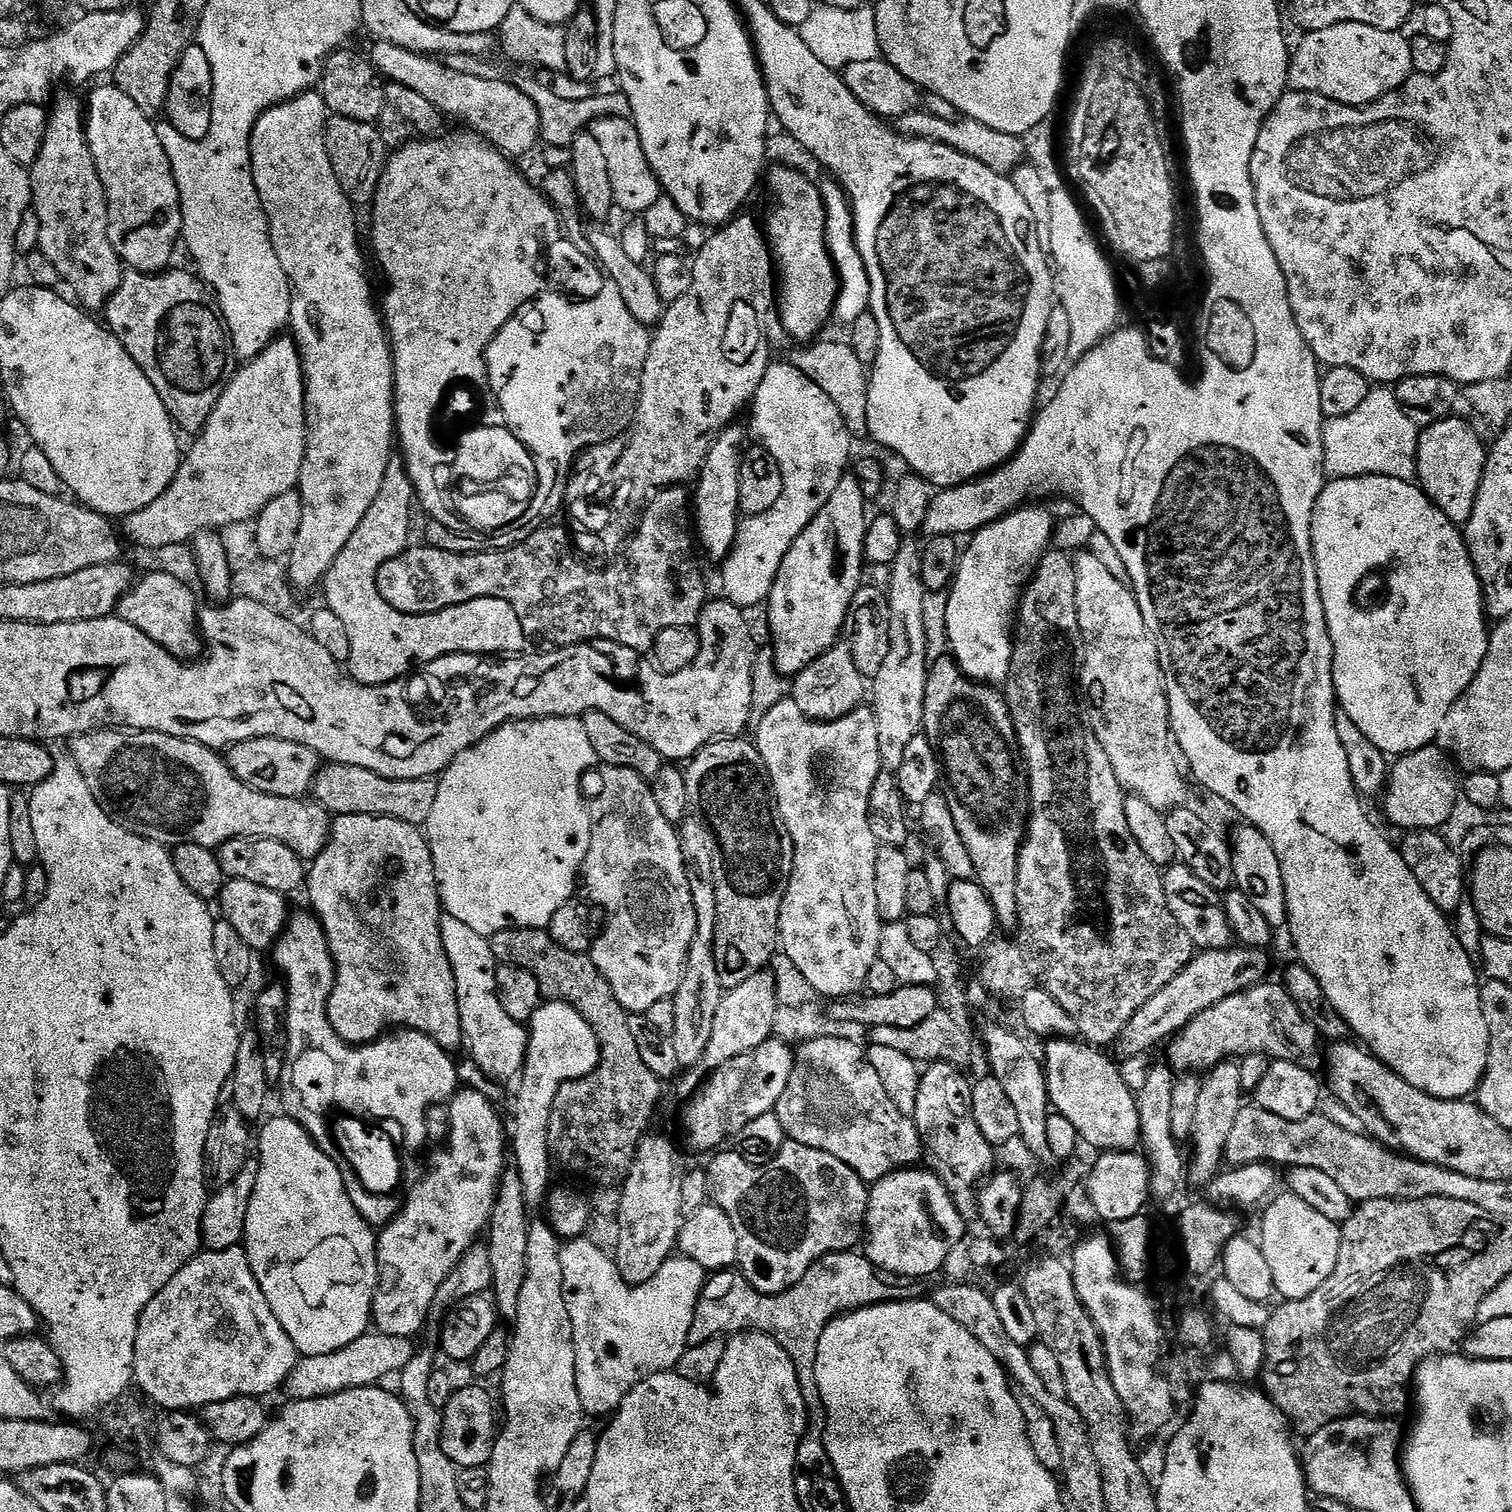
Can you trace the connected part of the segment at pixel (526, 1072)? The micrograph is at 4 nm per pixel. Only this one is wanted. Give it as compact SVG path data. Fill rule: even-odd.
M564 1000L541 1003L528 1023L528 1050L521 1071L520 1090L516 1100L517 1173L525 1197L532 1198L545 1192L550 1182L549 1122L554 1098L561 1086L589 1076L600 1064L600 1040L585 1016Z

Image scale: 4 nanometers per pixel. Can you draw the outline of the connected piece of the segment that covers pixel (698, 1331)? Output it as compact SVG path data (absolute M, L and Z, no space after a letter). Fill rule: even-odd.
M859 1251L835 1252L829 1256L823 1256L817 1264L792 1288L778 1293L776 1296L766 1296L763 1292L756 1292L754 1286L750 1286L748 1279L740 1275L736 1270L720 1270L716 1276L707 1281L703 1292L700 1293L700 1301L694 1314L694 1322L690 1326L688 1335L689 1345L701 1344L707 1340L715 1340L721 1334L735 1334L745 1330L754 1332L767 1332L773 1336L792 1357L796 1365L803 1365L803 1360L815 1361L816 1347L822 1338L822 1330L831 1320L846 1312L855 1312L857 1308L868 1308L872 1304L886 1304L890 1300L914 1300L925 1295L923 1283L920 1282L889 1282L881 1273L868 1261L867 1255Z

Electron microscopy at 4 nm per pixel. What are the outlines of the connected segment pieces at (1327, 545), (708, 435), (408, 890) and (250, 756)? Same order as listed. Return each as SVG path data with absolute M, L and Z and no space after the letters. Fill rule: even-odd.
M1359 476L1358 478L1342 478L1341 480L1329 479L1325 483L1322 494L1318 498L1318 502L1312 511L1312 557L1316 563L1320 597L1322 598L1322 606L1326 614L1328 633L1332 639L1332 677L1334 678L1334 686L1336 687L1336 703L1338 708L1350 716L1354 725L1358 726L1358 730L1370 740L1380 753L1387 754L1389 757L1399 758L1408 752L1418 750L1420 747L1431 745L1440 735L1440 727L1446 718L1446 714L1452 709L1454 702L1467 690L1472 679L1478 674L1478 670L1486 658L1488 638L1490 635L1490 624L1487 624L1489 621L1486 619L1486 609L1484 606L1484 589L1480 587L1480 579L1476 573L1476 567L1472 565L1472 559L1468 553L1468 545L1464 542L1461 529L1457 525L1452 524L1450 518L1446 518L1446 514L1442 514L1442 510L1438 510L1438 506L1433 504L1431 498L1424 493L1423 488L1417 486L1411 480L1399 480L1398 478L1390 478L1389 476Z
M737 215L728 221L727 224L717 227L716 232L700 248L696 260L691 265L693 282L690 290L683 294L682 298L669 303L664 313L663 320L660 321L652 336L652 345L650 354L646 358L646 366L642 374L642 386L640 387L640 406L636 410L636 418L629 426L627 432L623 432L618 438L614 438L605 444L599 444L593 448L587 448L584 452L576 457L574 471L569 475L568 487L566 489L566 512L572 515L572 524L570 523L570 532L574 537L574 547L577 553L588 556L604 556L607 552L612 552L616 547L623 545L629 539L630 533L634 528L634 521L638 516L638 509L653 494L662 488L673 486L684 486L701 475L704 463L708 460L708 455L712 449L712 443L717 436L733 423L732 420L740 411L747 409L752 401L756 398L756 391L762 386L764 372L768 369L770 357L768 357L768 336L764 333L764 328L760 325L760 316L756 313L756 308L773 307L774 304L774 268L769 260L769 246L766 239L765 229L752 216Z
M350 814L349 816L337 816L331 821L330 831L328 833L328 845L318 853L316 859L311 861L310 867L306 872L306 893L308 892L308 900L311 911L320 918L320 925L324 927L324 933L328 939L328 948L332 952L332 961L336 963L336 985L332 987L332 997L328 999L328 1020L334 1026L334 1030L340 1035L341 1038L348 1044L353 1046L359 1046L362 1044L370 1044L373 1040L380 1039L381 1036L385 1035L389 1030L395 1029L399 1026L401 1029L412 1028L416 1032L424 1032L434 1042L438 1042L438 1046L442 1046L450 1054L456 1054L459 1048L465 1047L466 1041L464 1038L464 1031L462 1030L462 1022L460 1021L460 1007L456 1001L456 979L452 973L452 967L448 961L448 955L444 949L444 943L442 942L442 934L440 933L440 922L442 919L442 909L440 907L440 891L436 888L436 875L432 869L432 856L427 850L422 850L416 844L408 844L408 832L409 829L404 826L394 826L394 821L388 816L367 816L366 814Z
M250 738L246 742L238 742L227 749L226 759L229 770L246 786L282 798L307 797L311 793L312 784L316 781L316 775L322 767L320 755L314 750L310 750L310 746L302 746L298 742L286 742L282 738Z

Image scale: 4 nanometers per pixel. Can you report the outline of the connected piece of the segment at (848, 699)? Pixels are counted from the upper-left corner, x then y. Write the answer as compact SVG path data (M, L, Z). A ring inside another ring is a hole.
M837 642L826 654L822 654L806 670L791 681L790 698L812 720L837 720L861 707L864 700L866 677L860 673L847 643Z

